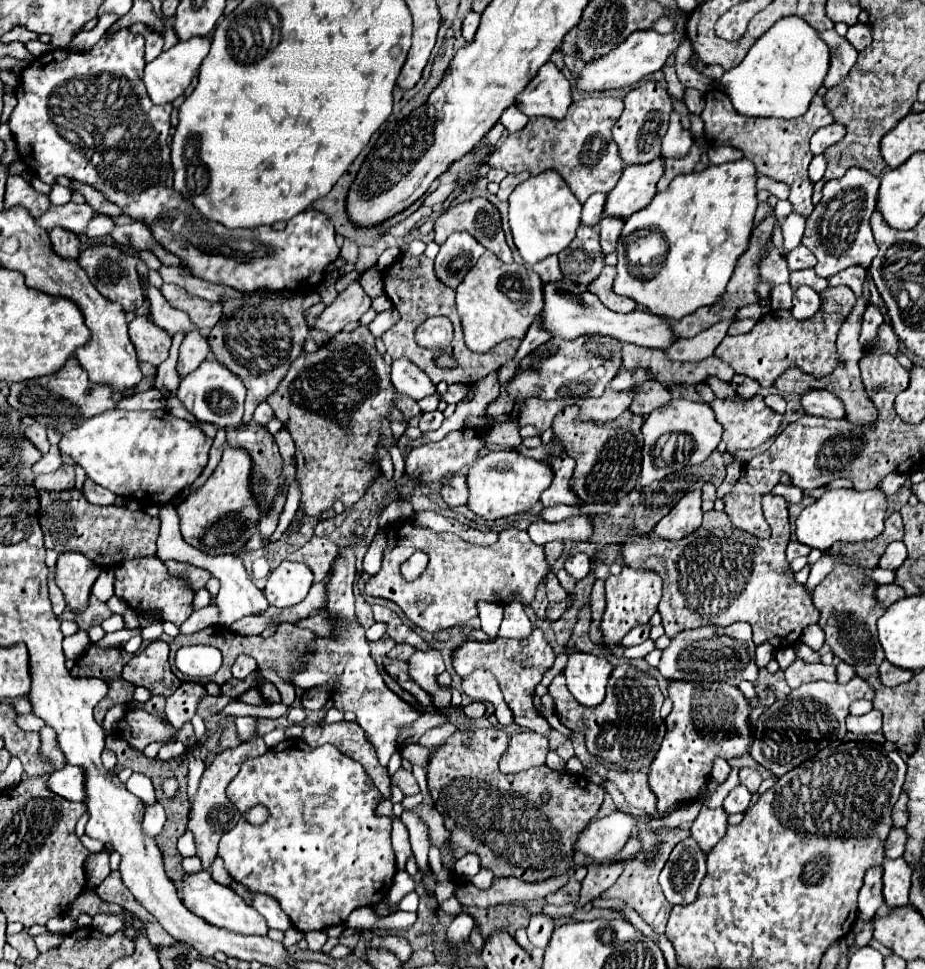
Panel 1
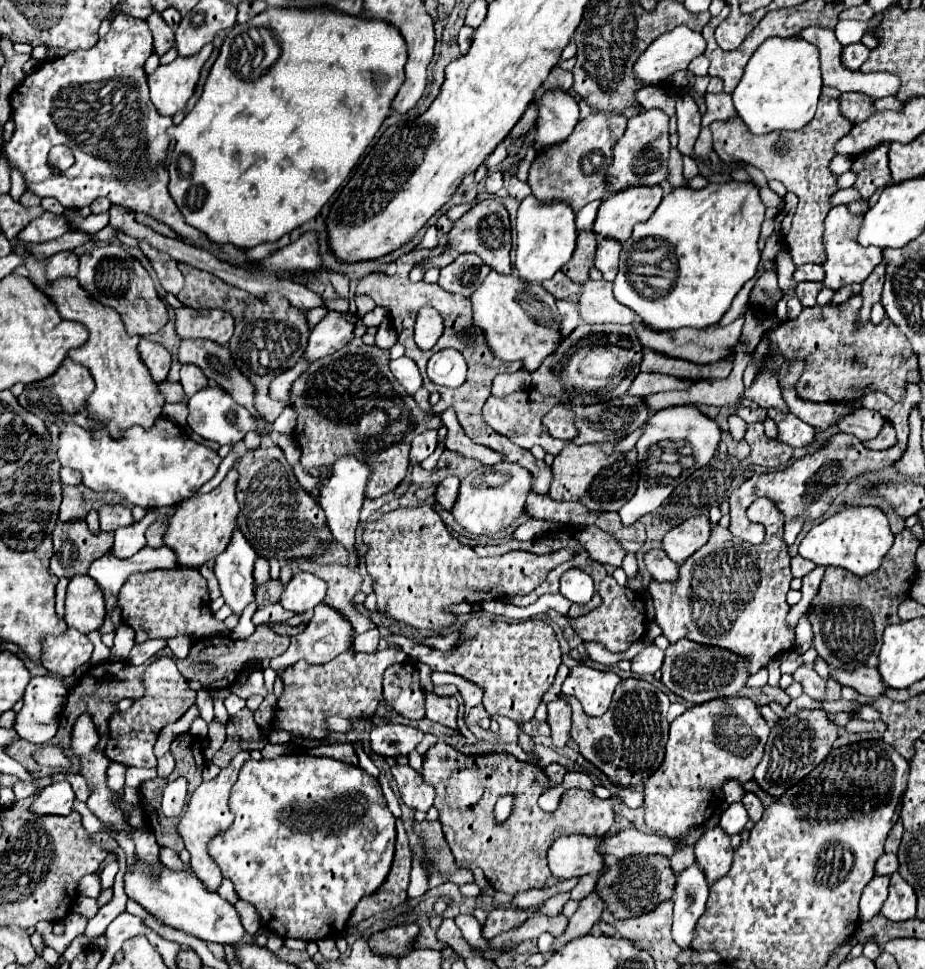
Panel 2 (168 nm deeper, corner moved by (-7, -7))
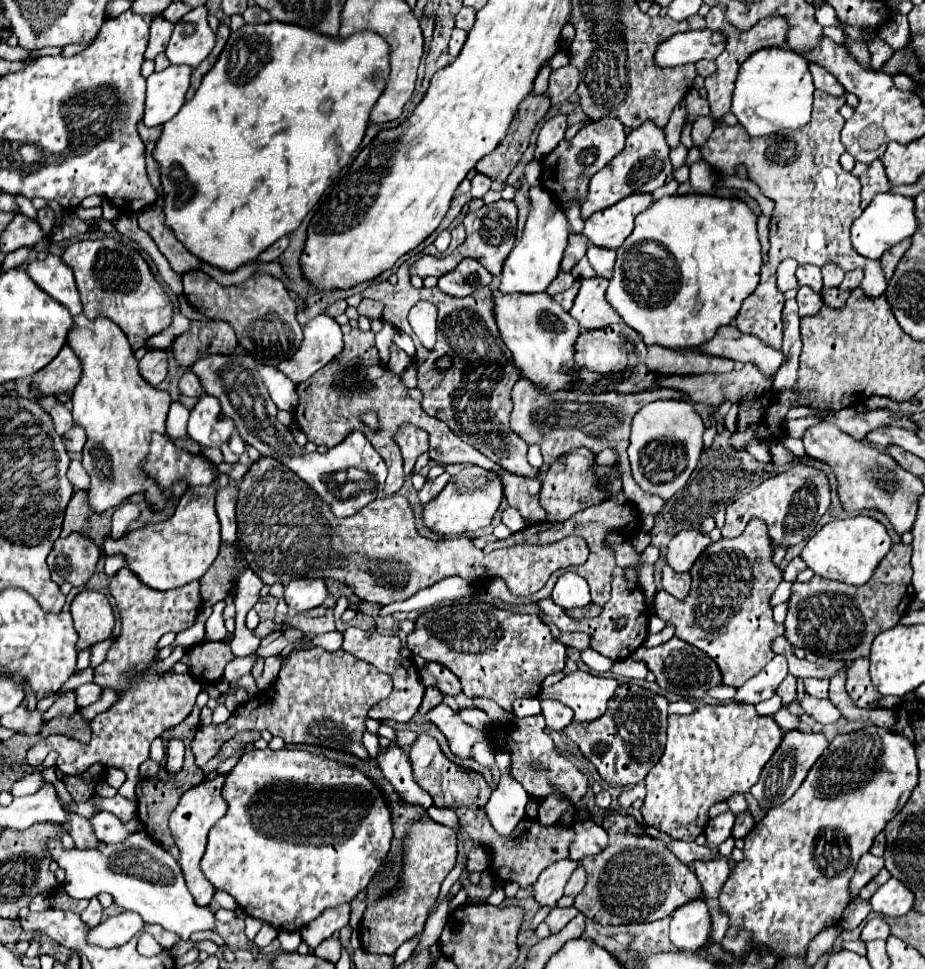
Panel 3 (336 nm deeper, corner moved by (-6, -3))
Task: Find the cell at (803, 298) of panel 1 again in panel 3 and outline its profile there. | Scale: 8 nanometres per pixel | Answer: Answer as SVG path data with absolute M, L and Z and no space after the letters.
M826 264L822 266L822 276L824 276L824 288L834 288L840 286L844 278L844 270L840 270L836 264Z

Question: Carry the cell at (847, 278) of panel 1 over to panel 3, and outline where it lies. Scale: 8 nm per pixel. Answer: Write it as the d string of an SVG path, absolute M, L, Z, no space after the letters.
M828 288L828 290L822 290L820 294L822 294L824 304L828 304L832 308L840 308L850 296L850 292L842 292L840 288Z

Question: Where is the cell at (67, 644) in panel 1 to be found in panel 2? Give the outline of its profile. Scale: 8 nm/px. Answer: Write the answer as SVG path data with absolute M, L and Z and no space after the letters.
M47 676L47 684L45 678L33 678L23 696L25 704L15 714L13 730L33 744L49 742L57 732L65 700L67 690L59 676Z

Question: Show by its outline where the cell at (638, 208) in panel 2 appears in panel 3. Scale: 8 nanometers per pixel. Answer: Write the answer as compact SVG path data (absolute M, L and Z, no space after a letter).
M638 194L626 196L614 204L614 208L604 208L602 212L594 212L584 226L584 236L604 248L620 248L622 242L630 236L634 228L634 218L644 212L652 204L652 194Z

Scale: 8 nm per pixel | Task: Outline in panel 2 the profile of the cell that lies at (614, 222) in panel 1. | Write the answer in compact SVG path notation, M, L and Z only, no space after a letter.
M597 238L597 254L595 254L595 268L603 274L603 280L613 282L617 274L617 262L619 262L621 244L615 240L603 240Z

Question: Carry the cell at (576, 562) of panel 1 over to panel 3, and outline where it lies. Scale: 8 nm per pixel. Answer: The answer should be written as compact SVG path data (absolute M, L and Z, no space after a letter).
M566 572L558 578L552 600L562 608L582 608L590 604L590 590L586 580L574 572Z

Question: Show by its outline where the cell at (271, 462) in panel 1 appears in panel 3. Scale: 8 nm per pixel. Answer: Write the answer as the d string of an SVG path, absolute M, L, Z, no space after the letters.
M262 456L258 462L254 462L246 476L240 482L240 494L236 504L236 518L238 518L238 544L242 554L246 556L250 568L262 578L264 584L282 582L288 584L294 578L334 578L346 582L354 594L366 602L374 602L380 606L400 602L410 598L422 588L428 588L444 578L460 576L470 584L490 580L490 574L500 576L510 592L514 596L530 596L538 592L552 572L568 566L578 566L586 562L588 546L578 536L562 538L548 546L510 546L500 548L490 554L484 554L480 548L472 544L470 538L442 538L442 540L430 540L424 538L416 530L416 518L410 502L400 496L380 496L374 502L370 502L366 508L356 512L350 518L336 518L328 504L320 500L320 496L298 476L294 476L284 464L280 464L276 458Z

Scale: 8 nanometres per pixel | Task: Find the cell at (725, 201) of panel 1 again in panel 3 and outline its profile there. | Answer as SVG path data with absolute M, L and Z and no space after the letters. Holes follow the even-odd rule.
M674 194L656 200L648 210L636 216L632 234L616 254L614 274L606 290L608 302L628 326L642 334L646 344L660 344L666 348L696 348L710 340L722 324L730 324L742 300L754 292L762 266L756 216L746 202L708 194ZM696 300L702 302L698 312L694 312Z

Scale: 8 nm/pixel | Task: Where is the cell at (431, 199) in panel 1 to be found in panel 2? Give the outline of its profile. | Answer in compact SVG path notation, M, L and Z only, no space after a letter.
M589 114L579 120L573 134L561 142L551 146L547 152L537 154L531 170L529 170L529 186L537 200L551 202L559 200L579 212L585 204L593 200L603 200L607 192L603 192L603 176L613 160L613 146L619 142L627 126L627 118L623 114Z

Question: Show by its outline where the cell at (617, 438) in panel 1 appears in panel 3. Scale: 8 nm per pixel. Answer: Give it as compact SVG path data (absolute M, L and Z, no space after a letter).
M576 448L574 452L568 452L568 456L560 456L546 472L540 490L540 504L544 506L550 522L564 522L580 510L602 504L602 500L606 500L606 496L614 496L614 492L622 492L618 466L598 466L594 452L588 448Z

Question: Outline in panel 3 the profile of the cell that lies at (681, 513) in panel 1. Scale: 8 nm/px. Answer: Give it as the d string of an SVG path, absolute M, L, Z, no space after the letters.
M682 530L672 536L668 544L668 564L676 572L688 572L694 564L694 560L702 554L702 550L710 544L710 536L702 534L700 530Z

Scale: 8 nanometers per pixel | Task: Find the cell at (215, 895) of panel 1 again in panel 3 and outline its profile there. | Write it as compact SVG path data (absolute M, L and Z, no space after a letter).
M144 830L118 844L100 844L96 850L62 850L60 840L48 840L48 850L52 860L66 870L64 888L72 898L90 900L100 892L108 892L120 908L138 912L146 924L160 924L164 930L170 930L180 938L190 938L194 932L214 930L216 916L212 908L194 904L178 860L174 860L172 854Z

